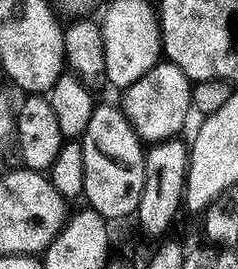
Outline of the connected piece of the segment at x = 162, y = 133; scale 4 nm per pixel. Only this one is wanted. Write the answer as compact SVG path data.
M161 62L146 70L142 78L138 78L129 88L123 89L122 107L124 116L132 124L132 128L140 135L141 141L159 142L172 138L192 112L192 85L188 75L176 64Z

